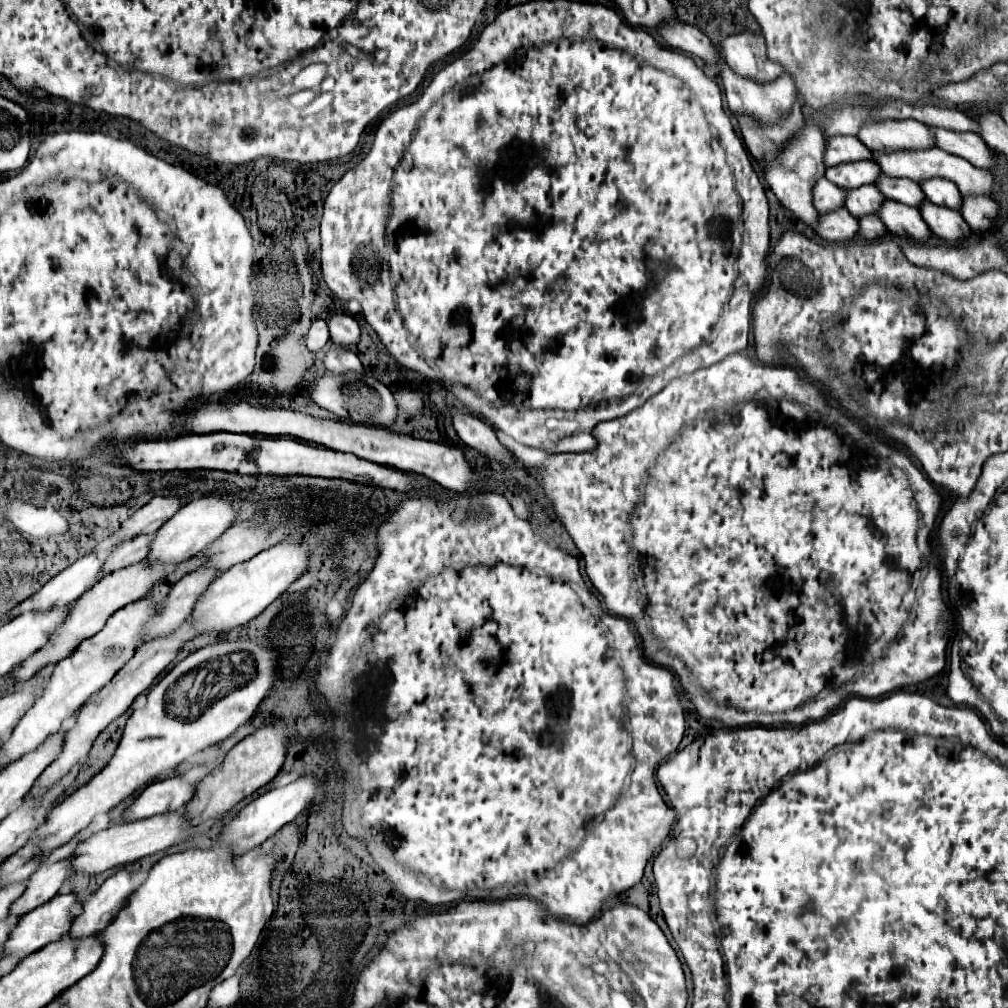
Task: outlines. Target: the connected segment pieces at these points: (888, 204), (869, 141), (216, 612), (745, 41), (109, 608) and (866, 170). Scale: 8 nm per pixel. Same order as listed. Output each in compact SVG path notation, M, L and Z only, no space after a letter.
M886 199L882 209L878 211L878 217L886 225L886 229L896 237L910 237L914 241L928 241L932 235L930 227L922 219L916 207L906 207L898 201Z
M866 121L858 133L858 139L872 151L910 151L910 149L930 149L936 145L934 133L914 121Z
M282 541L252 559L234 565L216 577L208 589L198 597L192 611L192 625L196 633L226 633L234 627L246 625L260 615L272 601L276 601L290 583L294 583L308 569L310 551L300 541Z
M738 33L722 41L722 57L734 73L756 83L770 83L782 77L784 69L766 57L762 35Z
M142 561L142 563L138 563L138 565L130 565L130 567L126 567L126 569L120 569L118 573L110 573L110 575L102 577L92 589L88 589L82 597L78 597L78 599L70 605L70 613L68 613L68 617L64 619L62 627L56 631L56 635L50 637L50 641L48 641L42 649L38 649L32 657L28 657L26 661L22 661L20 665L14 667L12 677L14 677L16 681L28 681L28 679L34 677L34 673L36 673L38 669L42 669L44 665L48 665L48 663L58 663L58 661L64 659L70 651L74 651L74 649L80 645L80 641L84 641L84 639L90 637L90 635L96 635L96 633L104 627L104 623L108 621L108 617L110 617L112 613L116 613L116 609L122 609L124 605L138 601L140 597L144 597L144 595L154 587L156 581L160 581L160 579L164 579L164 577L166 577L166 569L162 569L162 565L150 565L148 561Z
M856 161L842 163L826 169L826 179L842 189L858 189L862 185L872 185L882 175L876 161Z

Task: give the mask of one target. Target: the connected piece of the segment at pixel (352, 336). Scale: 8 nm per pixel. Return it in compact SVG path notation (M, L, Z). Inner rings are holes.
M344 313L332 315L328 321L328 327L330 327L332 343L336 343L344 349L350 349L352 345L356 345L360 341L360 327L358 327L356 319L350 315L344 315Z

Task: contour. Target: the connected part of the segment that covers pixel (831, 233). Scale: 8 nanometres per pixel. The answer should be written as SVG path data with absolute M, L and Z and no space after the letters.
M838 209L834 213L822 215L814 229L826 241L844 243L852 241L858 235L858 219L852 219L852 215L846 209Z

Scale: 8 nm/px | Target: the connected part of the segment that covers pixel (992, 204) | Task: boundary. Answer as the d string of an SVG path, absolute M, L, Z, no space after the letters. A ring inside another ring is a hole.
M964 197L960 213L974 233L986 233L998 223L998 203L990 197Z

